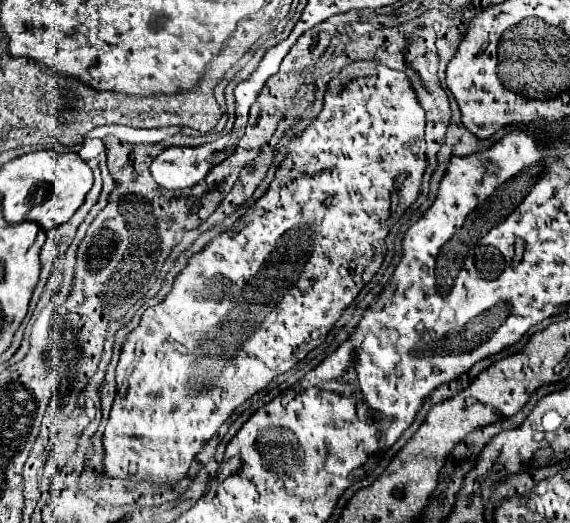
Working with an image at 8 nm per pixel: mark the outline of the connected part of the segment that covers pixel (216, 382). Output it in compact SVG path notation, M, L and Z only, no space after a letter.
M354 62L346 66L336 78L330 80L324 108L316 122L308 126L300 136L292 138L288 144L288 156L276 172L276 180L270 184L268 192L256 200L250 210L224 234L220 234L208 248L192 256L184 272L176 278L172 292L156 308L148 308L140 320L140 326L126 338L120 362L116 368L118 394L110 410L110 420L104 430L104 476L110 478L136 478L150 480L154 484L174 486L180 478L186 476L190 462L202 450L202 446L216 434L216 430L226 422L226 418L252 394L262 390L270 380L290 370L300 362L310 350L314 350L330 332L334 322L340 318L342 310L358 296L362 286L378 272L382 266L386 246L384 238L388 236L390 224L398 222L402 212L416 200L422 184L422 174L426 168L426 142L424 142L424 112L416 100L410 80L404 72L390 70L374 62Z

